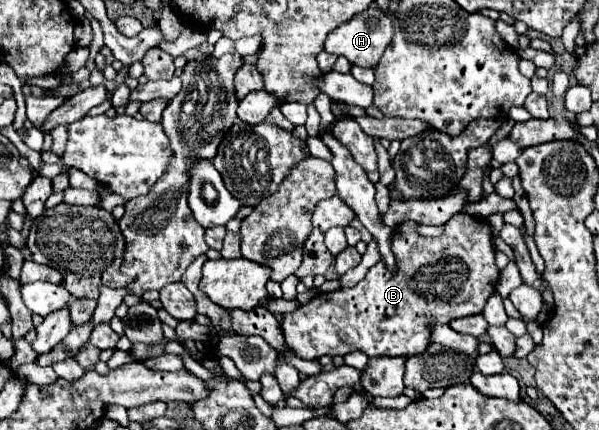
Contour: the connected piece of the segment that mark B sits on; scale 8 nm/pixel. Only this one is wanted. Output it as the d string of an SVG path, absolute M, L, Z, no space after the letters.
M455 214L445 222L445 230L437 238L419 234L417 222L403 222L395 228L391 250L397 270L391 274L387 264L379 260L367 276L353 288L339 288L329 294L317 294L311 302L299 306L291 314L281 314L279 324L285 334L285 342L297 352L299 358L317 360L321 356L345 356L353 350L365 352L369 358L381 356L417 356L423 354L431 342L435 324L449 324L451 320L479 314L487 298L495 292L499 280L499 268L495 264L493 230L485 218L471 214Z

